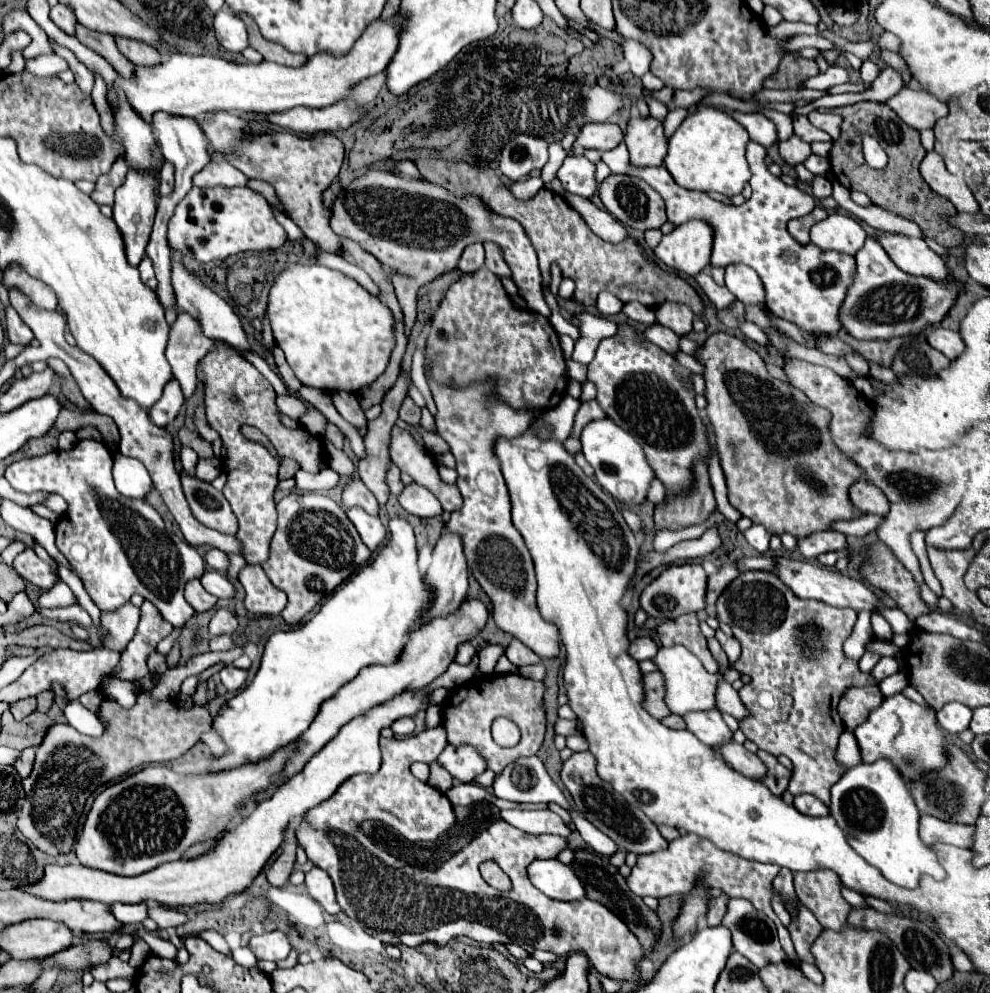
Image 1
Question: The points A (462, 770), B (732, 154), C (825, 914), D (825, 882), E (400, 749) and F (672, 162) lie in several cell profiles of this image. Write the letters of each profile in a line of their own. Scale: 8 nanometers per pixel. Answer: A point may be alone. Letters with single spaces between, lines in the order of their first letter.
A
B F
C D
E

